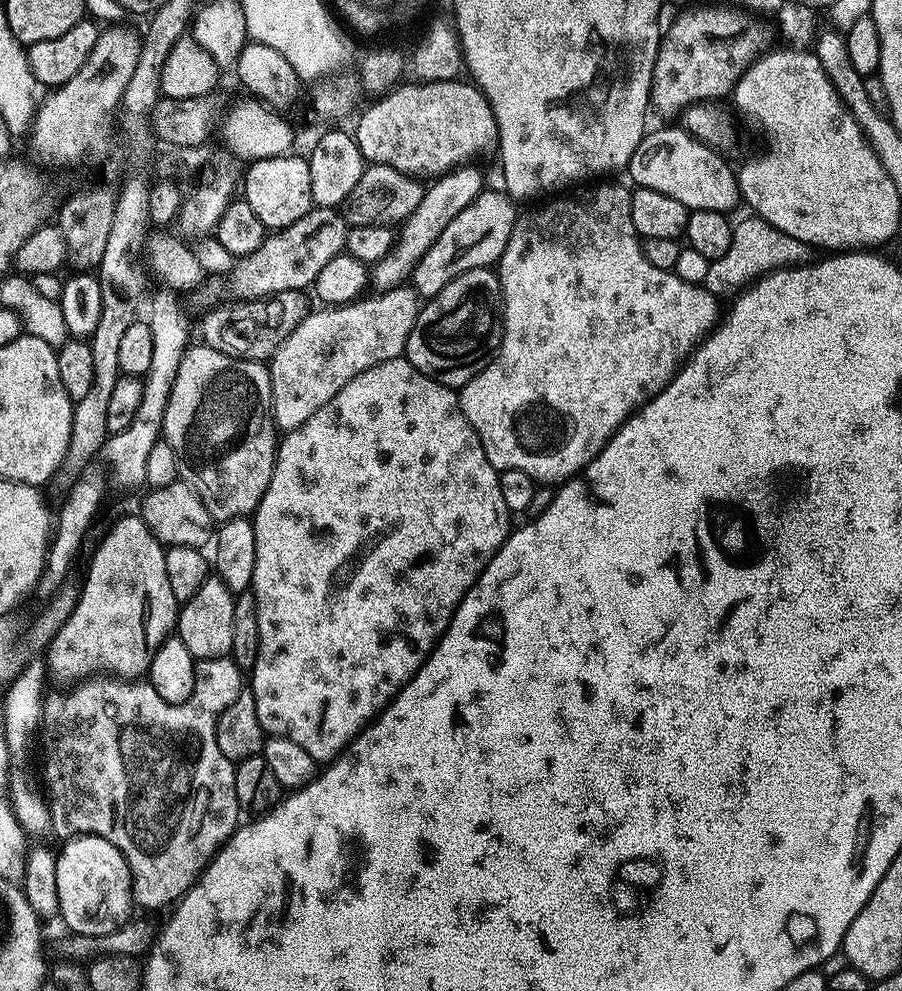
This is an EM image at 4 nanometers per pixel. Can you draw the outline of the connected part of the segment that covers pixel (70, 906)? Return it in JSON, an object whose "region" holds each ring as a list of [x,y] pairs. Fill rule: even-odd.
{"region":[[[74,836],[65,844],[68,845],[62,850],[59,849],[56,857],[59,919],[64,919],[65,926],[72,934],[89,938],[105,936],[129,923],[131,916],[128,915],[134,912],[132,871],[128,869],[124,855],[110,842],[106,842],[106,838],[97,836]]]}

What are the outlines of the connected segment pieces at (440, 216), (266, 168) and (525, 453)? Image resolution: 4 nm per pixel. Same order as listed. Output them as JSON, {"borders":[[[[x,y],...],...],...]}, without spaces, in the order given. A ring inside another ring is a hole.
{"borders":[[[[472,167],[454,168],[431,183],[434,185],[427,187],[422,202],[418,202],[418,210],[414,210],[414,214],[410,214],[408,219],[403,221],[399,229],[401,232],[398,232],[398,239],[391,251],[374,266],[374,284],[377,284],[377,289],[401,287],[411,277],[422,254],[426,254],[426,250],[434,246],[438,234],[442,234],[442,230],[446,230],[446,226],[450,226],[450,222],[454,222],[454,218],[458,218],[458,214],[462,214],[462,210],[466,210],[466,206],[470,206],[470,202],[474,202],[480,192],[485,191],[483,174]]],[[[296,154],[254,160],[247,165],[248,173],[242,176],[242,198],[262,218],[265,229],[281,230],[298,222],[311,208],[312,191],[310,190],[310,166],[307,159],[296,157]]],[[[612,182],[597,183],[595,186],[592,186],[597,186],[597,188],[592,188],[589,192],[582,193],[581,196],[572,196],[569,200],[560,200],[564,198],[549,199],[547,202],[541,203],[544,204],[541,208],[536,208],[533,212],[526,213],[525,216],[524,213],[517,215],[516,225],[510,234],[510,242],[498,261],[498,275],[500,277],[500,285],[502,286],[502,294],[504,295],[504,337],[500,343],[500,351],[496,353],[495,358],[486,366],[486,370],[482,370],[474,378],[470,378],[470,382],[466,382],[464,387],[459,389],[458,392],[462,414],[470,422],[472,429],[478,434],[478,438],[482,442],[482,450],[486,450],[486,458],[490,458],[490,462],[493,466],[498,470],[522,470],[526,474],[530,474],[534,477],[538,482],[543,482],[548,486],[555,485],[557,482],[571,480],[573,476],[583,473],[584,467],[606,447],[608,439],[624,425],[625,420],[627,420],[633,412],[643,408],[648,401],[654,399],[654,397],[672,381],[672,377],[676,375],[684,361],[692,355],[700,341],[703,340],[718,323],[718,315],[716,316],[717,297],[713,295],[713,293],[699,284],[687,284],[686,282],[682,282],[682,278],[678,278],[675,271],[667,272],[666,270],[658,270],[658,266],[654,266],[648,261],[644,253],[641,237],[637,236],[634,230],[634,222],[630,218],[632,192],[629,191],[629,189],[624,189],[620,184],[608,183]]]]}

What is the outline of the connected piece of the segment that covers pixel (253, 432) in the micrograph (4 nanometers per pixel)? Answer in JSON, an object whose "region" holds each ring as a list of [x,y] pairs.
{"region":[[[200,342],[189,347],[172,383],[162,439],[174,450],[179,479],[189,484],[206,506],[213,521],[239,516],[248,518],[262,502],[276,464],[278,434],[272,418],[272,383],[267,367],[259,360],[239,360]]]}

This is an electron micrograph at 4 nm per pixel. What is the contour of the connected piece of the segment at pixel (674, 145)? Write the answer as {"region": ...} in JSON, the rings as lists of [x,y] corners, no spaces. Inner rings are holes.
{"region":[[[679,126],[673,128],[660,128],[657,132],[649,131],[644,141],[634,150],[626,169],[626,175],[633,180],[636,188],[646,190],[658,190],[658,194],[666,194],[669,198],[678,198],[682,206],[691,211],[714,210],[725,214],[731,213],[735,204],[741,203],[740,185],[736,182],[736,172],[715,148],[707,148],[702,142],[698,142],[689,132]]]}

